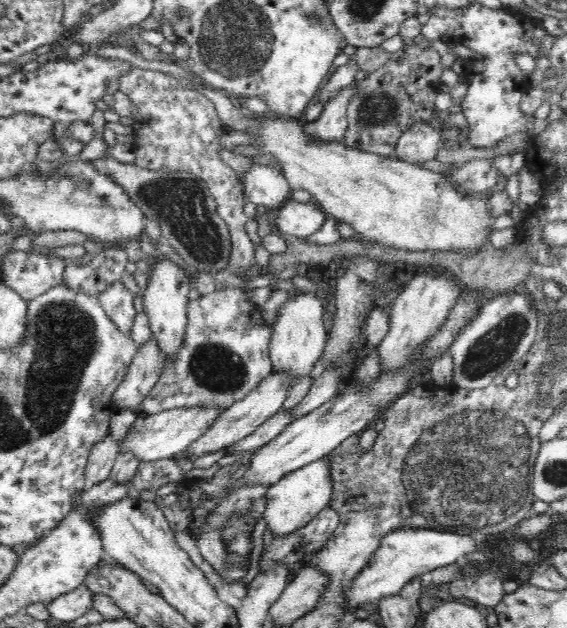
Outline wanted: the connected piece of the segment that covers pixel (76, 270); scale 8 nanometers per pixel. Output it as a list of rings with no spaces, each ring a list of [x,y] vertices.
[[[119,246],[100,250],[85,265],[79,259],[67,259],[63,280],[71,290],[80,290],[99,296],[107,286],[120,280],[127,264],[127,252]]]

